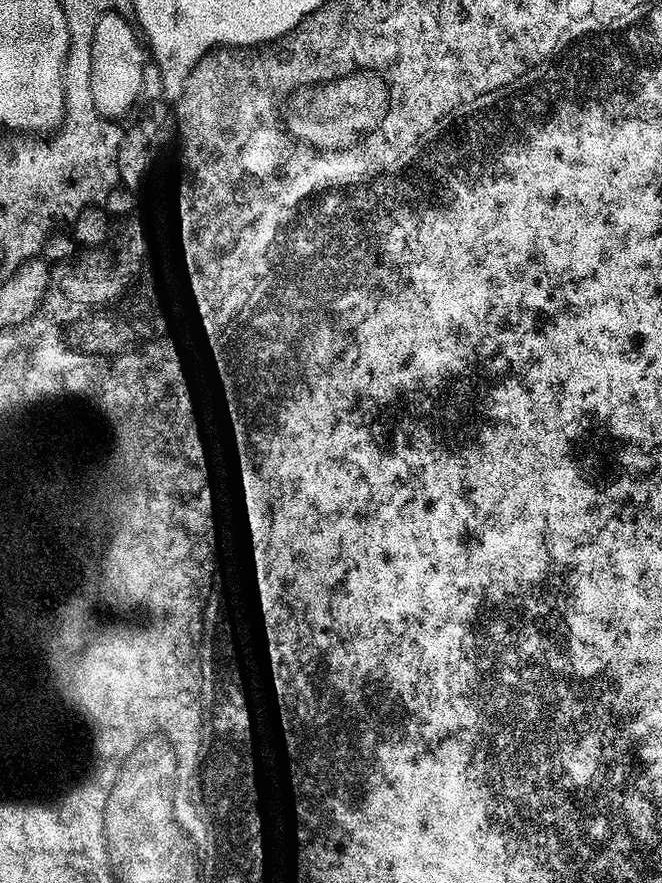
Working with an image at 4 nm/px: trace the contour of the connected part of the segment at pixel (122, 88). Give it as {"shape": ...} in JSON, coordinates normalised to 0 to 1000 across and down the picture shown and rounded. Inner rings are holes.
{"shape":[[[160,20],[151,32],[154,34],[148,34],[145,43],[137,45],[136,102],[131,108],[156,135],[172,136],[190,128],[204,116],[218,91],[218,72],[222,74],[224,66],[207,37],[193,36],[178,20]]]}

